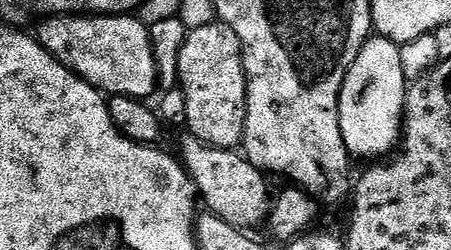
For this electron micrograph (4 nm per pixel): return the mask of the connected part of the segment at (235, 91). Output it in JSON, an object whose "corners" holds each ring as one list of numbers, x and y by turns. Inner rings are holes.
{"corners":[[214,22,188,31,179,55,177,84,185,98,186,131,210,148,235,150,242,145,247,117,247,75,243,65,243,44,228,24]]}

